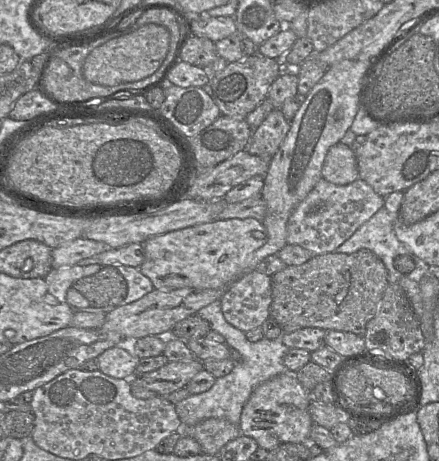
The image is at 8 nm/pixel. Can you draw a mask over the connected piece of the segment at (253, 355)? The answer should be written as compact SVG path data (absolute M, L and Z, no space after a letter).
M215 300L201 308L197 314L209 322L212 330L225 338L225 343L229 348L235 349L241 354L241 360L234 364L229 374L216 378L214 385L209 390L200 394L189 395L176 403L175 410L180 420L191 427L208 418L224 418L239 427L242 409L253 390L259 384L287 371L283 359L290 348L281 340L271 340L266 337L257 342L250 342L245 332L226 321L220 300Z

